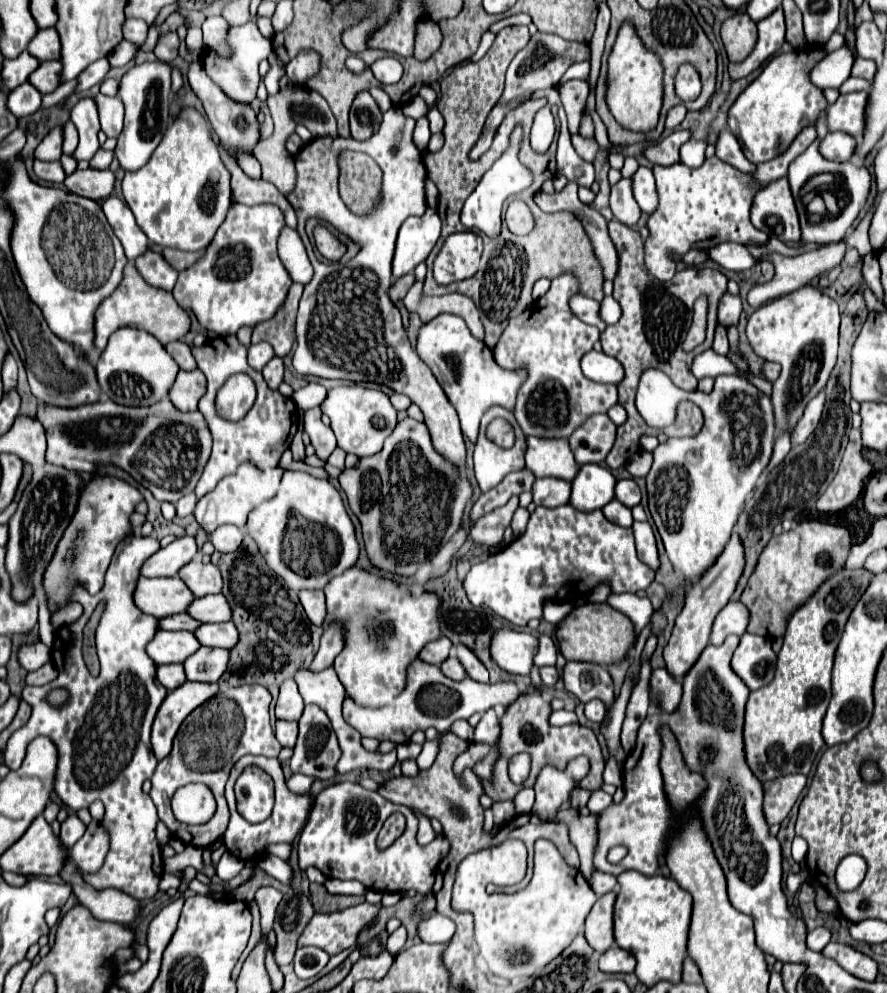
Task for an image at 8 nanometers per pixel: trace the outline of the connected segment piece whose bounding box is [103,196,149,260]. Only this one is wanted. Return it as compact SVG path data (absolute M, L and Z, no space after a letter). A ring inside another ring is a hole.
M109 196L103 201L103 212L105 212L107 222L111 224L115 236L121 240L125 256L129 260L143 256L149 240L147 240L147 236L143 236L143 232L139 232L139 228L135 224L135 216L127 208L127 204L123 200L119 200L117 196Z

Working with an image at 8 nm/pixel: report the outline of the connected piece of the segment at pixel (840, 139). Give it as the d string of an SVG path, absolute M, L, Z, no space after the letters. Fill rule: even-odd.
M827 132L827 136L819 144L819 152L827 160L847 162L853 158L855 144L855 138L847 136L845 132Z

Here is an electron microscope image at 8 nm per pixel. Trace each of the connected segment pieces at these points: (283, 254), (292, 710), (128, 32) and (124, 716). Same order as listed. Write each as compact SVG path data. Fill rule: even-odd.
M283 226L281 234L279 234L277 248L279 248L279 258L285 266L285 270L289 272L291 280L299 282L303 286L309 284L311 278L313 278L313 266L307 258L305 246L303 246L297 230L293 230L289 226Z
M289 678L281 684L281 692L279 692L277 706L275 706L275 716L279 720L299 720L301 712L303 712L303 698L297 690L295 680Z
M125 18L125 22L123 22L123 38L135 42L137 46L141 46L141 44L145 42L147 30L149 30L149 26L147 26L143 20Z
M133 532L119 542L107 570L105 586L99 594L91 596L79 584L73 588L69 600L79 602L83 606L83 614L79 620L59 628L55 634L51 660L59 676L45 686L23 688L21 698L33 706L33 712L29 722L11 734L3 754L5 764L11 770L19 770L27 744L37 735L47 736L55 742L59 750L59 764L53 790L61 802L75 812L88 808L95 798L101 798L105 804L105 818L101 826L109 834L109 852L101 870L95 872L95 876L83 874L83 878L97 890L115 888L133 898L153 898L163 874L161 847L155 838L158 814L153 800L143 794L141 786L147 778L151 778L157 764L149 746L149 734L167 690L155 680L155 662L145 652L147 640L151 640L157 632L157 618L139 612L131 600L141 564L157 550L159 540L155 536L141 536ZM101 600L105 600L105 610L95 630L101 672L99 676L91 676L81 656L81 638L83 626ZM59 686L67 688L71 698L63 708L51 708L45 702L45 696L49 690Z

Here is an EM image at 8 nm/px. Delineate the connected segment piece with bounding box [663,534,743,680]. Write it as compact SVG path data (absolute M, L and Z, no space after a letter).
M733 534L731 540L727 542L725 550L713 562L713 566L709 566L707 572L703 572L701 578L693 584L693 588L687 594L685 606L675 620L673 634L671 634L671 638L663 650L663 658L667 662L667 672L673 678L681 680L691 670L691 666L697 662L701 652L707 648L711 624L713 624L715 616L719 614L719 610L729 602L731 594L735 592L735 584L739 580L741 570L743 570L743 544L739 544L739 536Z

